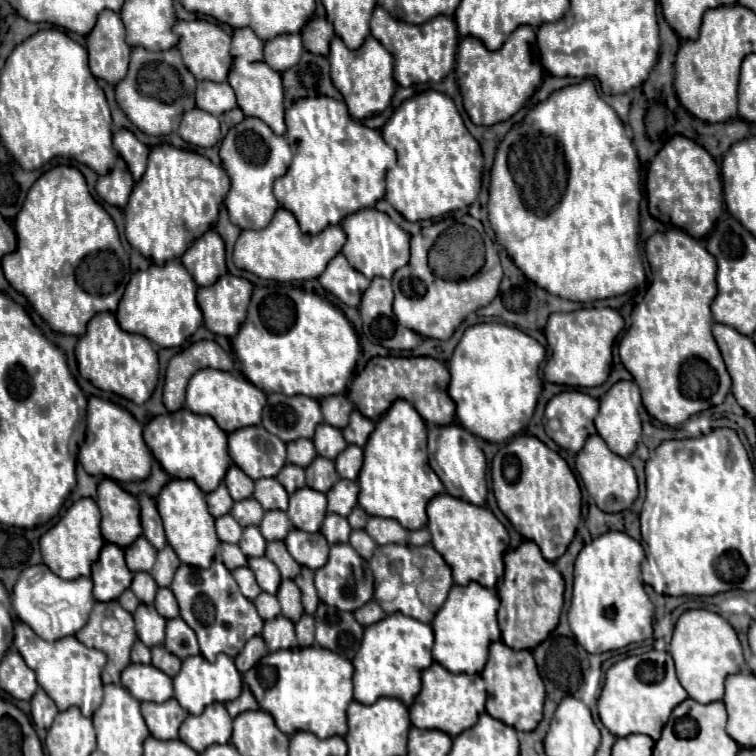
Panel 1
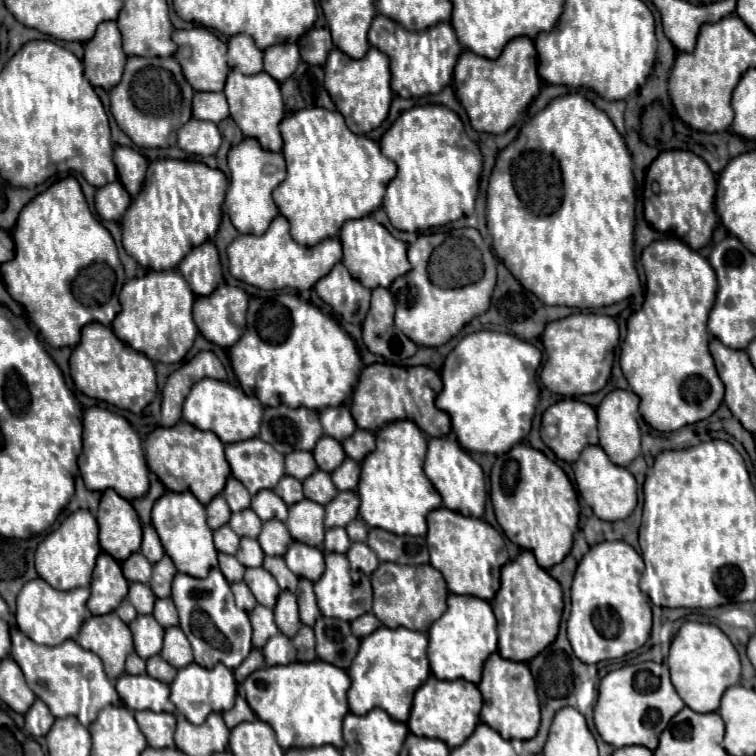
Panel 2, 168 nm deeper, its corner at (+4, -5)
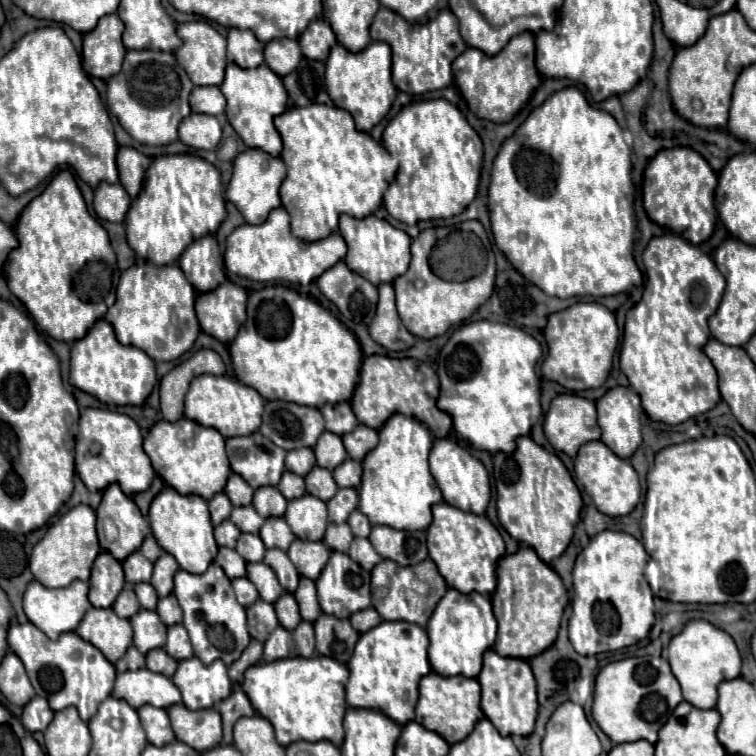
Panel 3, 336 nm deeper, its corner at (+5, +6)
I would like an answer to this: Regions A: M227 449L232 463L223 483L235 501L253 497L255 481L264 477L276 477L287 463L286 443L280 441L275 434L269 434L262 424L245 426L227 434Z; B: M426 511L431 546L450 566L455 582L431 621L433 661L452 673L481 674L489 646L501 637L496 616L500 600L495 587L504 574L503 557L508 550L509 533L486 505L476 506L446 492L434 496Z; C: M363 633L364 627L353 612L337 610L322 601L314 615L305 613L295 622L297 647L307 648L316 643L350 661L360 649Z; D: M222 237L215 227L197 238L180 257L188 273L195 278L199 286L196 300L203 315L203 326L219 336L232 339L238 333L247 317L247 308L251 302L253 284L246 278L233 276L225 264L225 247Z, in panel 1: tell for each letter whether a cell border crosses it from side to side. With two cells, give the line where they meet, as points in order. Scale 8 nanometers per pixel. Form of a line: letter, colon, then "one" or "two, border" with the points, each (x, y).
A: two, border (232, 463), (235, 463), (249, 477), (255, 480)
B: two, border (455, 584), (464, 585), (470, 581), (477, 581), (485, 587), (495, 588)
C: two, border (313, 615), (314, 629), (315, 642)
D: two, border (228, 272), (220, 275), (210, 285), (199, 287)

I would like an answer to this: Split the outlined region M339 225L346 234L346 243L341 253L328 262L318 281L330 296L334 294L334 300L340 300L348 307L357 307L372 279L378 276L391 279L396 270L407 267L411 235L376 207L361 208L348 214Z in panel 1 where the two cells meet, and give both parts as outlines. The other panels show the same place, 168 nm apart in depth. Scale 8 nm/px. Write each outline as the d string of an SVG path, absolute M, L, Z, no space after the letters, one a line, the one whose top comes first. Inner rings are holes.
M376 207L361 208L344 217L339 225L346 234L341 254L344 254L352 268L359 270L368 280L372 281L378 276L391 279L396 270L407 267L411 235L402 230L385 212L380 212Z
M339 253L328 262L318 281L330 296L334 294L334 300L340 300L348 307L357 307L371 280L352 268L344 254Z

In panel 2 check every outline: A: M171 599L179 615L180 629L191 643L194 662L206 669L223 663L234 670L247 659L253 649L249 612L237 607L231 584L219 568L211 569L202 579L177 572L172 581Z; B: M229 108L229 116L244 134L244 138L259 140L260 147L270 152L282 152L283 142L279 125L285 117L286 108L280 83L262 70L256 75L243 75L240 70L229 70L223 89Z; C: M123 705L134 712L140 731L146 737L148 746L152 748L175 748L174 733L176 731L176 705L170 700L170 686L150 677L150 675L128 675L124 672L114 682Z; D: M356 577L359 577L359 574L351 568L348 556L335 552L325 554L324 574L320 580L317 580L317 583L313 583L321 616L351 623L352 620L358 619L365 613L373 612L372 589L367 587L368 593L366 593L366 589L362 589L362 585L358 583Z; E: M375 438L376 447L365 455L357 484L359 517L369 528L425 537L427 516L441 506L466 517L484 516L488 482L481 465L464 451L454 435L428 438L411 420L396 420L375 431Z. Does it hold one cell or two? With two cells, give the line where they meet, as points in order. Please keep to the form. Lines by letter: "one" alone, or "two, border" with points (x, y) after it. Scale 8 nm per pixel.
A: one
B: one
C: two, border (134, 712), (147, 709), (174, 714)
D: one
E: two, border (429, 438), (422, 467), (423, 472), (439, 493), (443, 505)

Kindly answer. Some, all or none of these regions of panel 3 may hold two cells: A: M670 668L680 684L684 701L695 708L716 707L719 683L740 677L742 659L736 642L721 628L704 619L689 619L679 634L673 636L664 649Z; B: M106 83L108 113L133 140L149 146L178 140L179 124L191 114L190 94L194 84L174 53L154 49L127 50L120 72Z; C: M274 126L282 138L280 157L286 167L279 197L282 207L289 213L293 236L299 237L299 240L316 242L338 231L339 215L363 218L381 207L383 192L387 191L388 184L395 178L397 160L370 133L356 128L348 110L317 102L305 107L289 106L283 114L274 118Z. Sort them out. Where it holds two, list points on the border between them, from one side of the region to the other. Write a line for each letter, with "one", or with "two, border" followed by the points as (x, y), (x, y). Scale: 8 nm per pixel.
A: one
B: one
C: one

